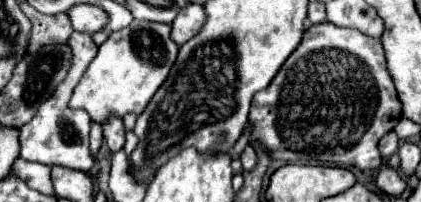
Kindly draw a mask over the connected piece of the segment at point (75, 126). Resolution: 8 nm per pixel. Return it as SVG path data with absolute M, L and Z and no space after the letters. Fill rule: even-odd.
M74 31L70 35L68 45L72 47L72 53L74 53L70 73L58 85L58 89L52 93L52 97L46 103L42 103L42 107L38 109L34 119L20 129L20 157L26 161L44 163L48 167L60 165L60 167L70 167L70 169L78 169L78 171L90 171L90 167L94 165L94 159L88 149L90 117L86 111L72 111L68 107L68 99L72 95L72 89L76 87L76 83L80 81L84 71L88 69L90 61L96 57L98 45L94 45L94 41L88 33L78 33L78 31Z

